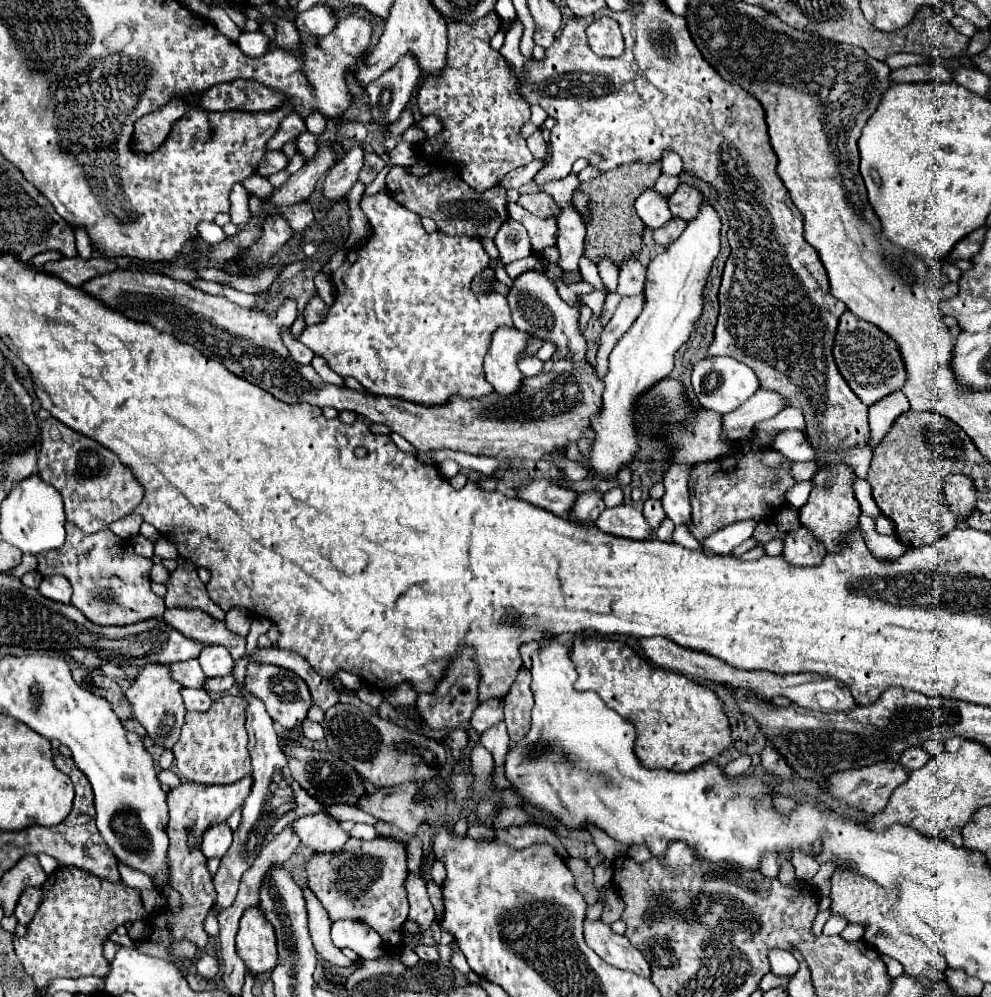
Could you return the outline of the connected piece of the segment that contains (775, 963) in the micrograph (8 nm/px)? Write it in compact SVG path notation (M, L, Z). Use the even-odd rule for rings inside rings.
M772 950L770 952L770 972L774 976L792 976L798 972L798 962L790 952Z

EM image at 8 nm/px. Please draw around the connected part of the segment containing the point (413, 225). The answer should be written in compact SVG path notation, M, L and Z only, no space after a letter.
M386 190L362 198L360 208L370 222L372 236L356 250L354 260L346 260L332 274L336 300L326 322L306 326L296 340L324 358L336 374L356 378L376 396L398 396L410 402L440 406L454 394L464 398L490 394L492 386L482 374L482 360L490 346L490 334L498 326L512 326L512 318L502 294L474 294L470 290L472 278L490 266L480 240L472 236L448 236L440 230L428 234L420 224L420 216L398 206Z

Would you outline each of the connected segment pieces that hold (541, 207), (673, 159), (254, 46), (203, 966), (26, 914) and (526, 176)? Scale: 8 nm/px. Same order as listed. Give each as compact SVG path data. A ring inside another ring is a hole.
M536 192L536 194L524 194L518 198L518 204L534 214L540 214L540 216L550 216L550 214L560 214L560 208L556 206L556 202L548 196L548 194L542 194L542 192Z
M668 150L662 156L662 174L666 176L680 176L682 174L682 160L676 152Z
M243 31L237 41L238 47L248 56L260 56L270 48L270 40L261 31Z
M200 954L200 958L196 960L196 970L202 978L214 980L220 972L220 962L218 962L218 958L214 958L210 954Z
M30 888L30 890L24 890L18 904L16 904L16 910L14 910L14 916L18 918L20 924L30 924L38 906L42 902L42 892L38 888Z
M534 159L530 164L521 166L512 172L509 172L500 182L506 189L518 189L524 184L532 181L533 177L545 164L546 160Z

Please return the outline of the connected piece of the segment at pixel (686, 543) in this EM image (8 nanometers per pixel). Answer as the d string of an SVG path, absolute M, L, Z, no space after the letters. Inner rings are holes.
M678 526L674 530L674 542L676 544L682 544L684 548L700 548L700 542L690 534L690 530L686 530L686 526Z

